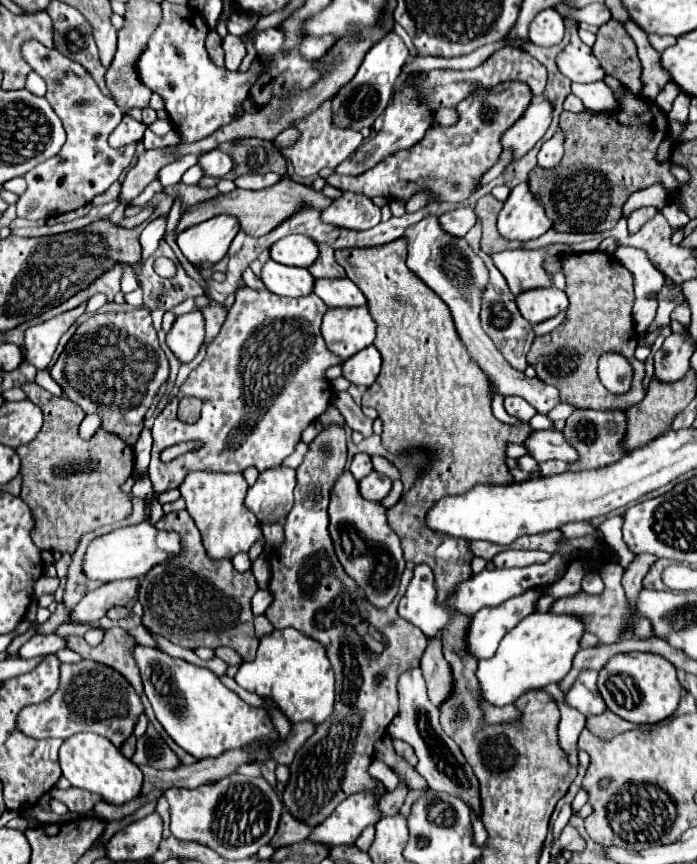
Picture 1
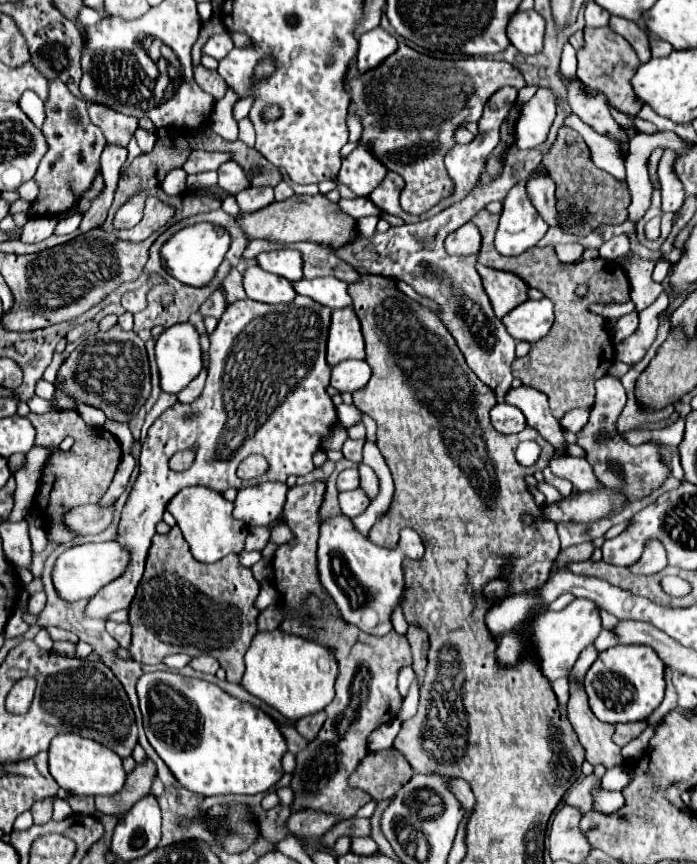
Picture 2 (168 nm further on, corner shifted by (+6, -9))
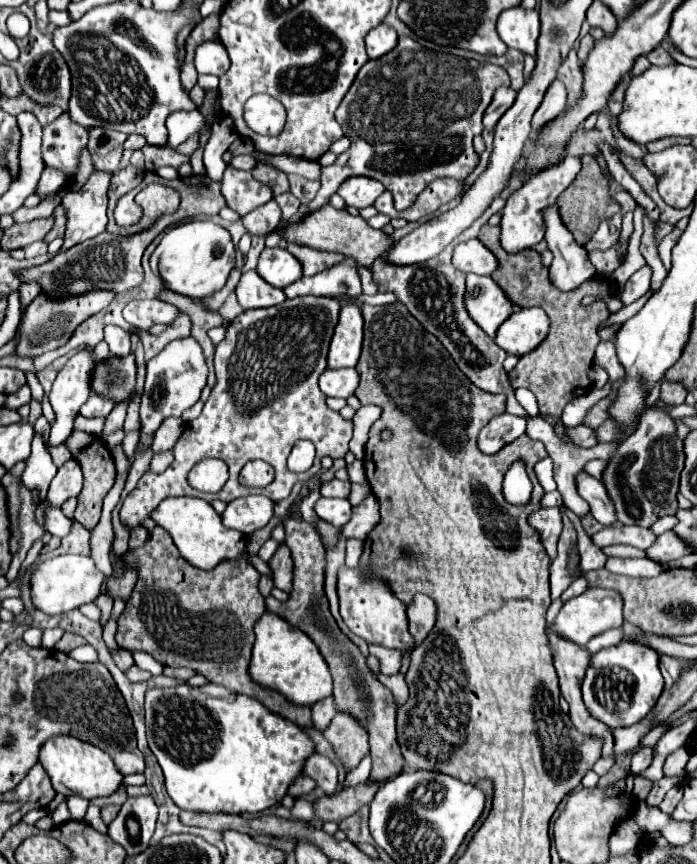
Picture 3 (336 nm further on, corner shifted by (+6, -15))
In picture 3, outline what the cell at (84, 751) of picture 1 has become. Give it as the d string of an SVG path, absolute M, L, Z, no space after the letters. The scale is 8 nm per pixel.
M74 736L50 738L40 750L40 764L48 772L56 792L60 792L64 796L78 794L80 798L86 798L86 800L114 794L118 790L122 778L124 778L118 772L118 768L114 766L114 760L106 752L102 752L100 748L96 748L88 742L82 742Z

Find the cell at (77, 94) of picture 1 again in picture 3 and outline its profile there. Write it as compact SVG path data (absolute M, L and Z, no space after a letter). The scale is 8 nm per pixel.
M62 112L52 124L44 126L42 158L48 168L62 168L66 172L66 186L76 176L80 156L88 148L88 130L80 128L68 112Z

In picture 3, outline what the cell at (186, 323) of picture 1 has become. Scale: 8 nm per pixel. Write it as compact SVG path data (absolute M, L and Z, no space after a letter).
M188 336L180 340L172 340L164 346L164 350L148 360L148 376L144 386L144 396L140 404L140 418L142 418L142 444L150 446L152 436L168 416L180 416L186 408L194 406L200 400L200 392L206 384L208 368L204 362L204 354L200 344Z

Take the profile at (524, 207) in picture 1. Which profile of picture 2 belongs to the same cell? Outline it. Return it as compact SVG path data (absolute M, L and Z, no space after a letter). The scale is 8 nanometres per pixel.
M520 180L504 200L494 240L496 250L504 256L518 256L526 252L536 246L548 230L548 224L540 218L540 214L536 214L536 208L526 196L526 182L528 180Z

